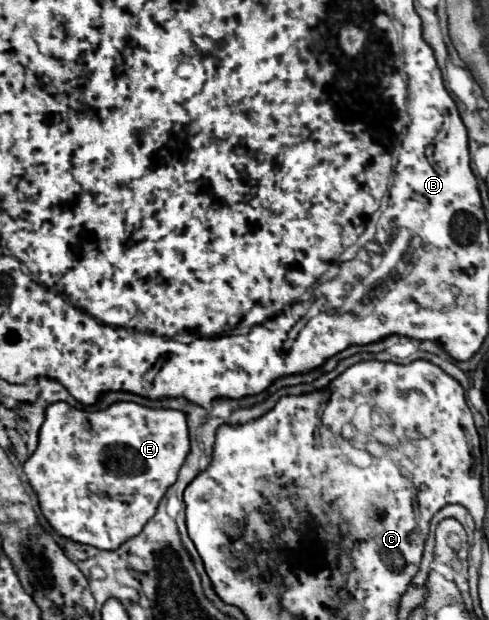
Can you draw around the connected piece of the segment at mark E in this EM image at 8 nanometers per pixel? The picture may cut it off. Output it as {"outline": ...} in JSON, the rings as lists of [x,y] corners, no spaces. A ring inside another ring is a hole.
{"outline":[[[56,402],[56,404],[52,404],[52,406],[46,408],[46,420],[44,420],[44,424],[42,424],[42,428],[40,428],[38,448],[36,448],[36,452],[26,460],[24,472],[26,472],[26,476],[28,476],[28,482],[32,484],[32,488],[34,488],[36,494],[38,494],[42,514],[48,518],[48,522],[54,526],[54,530],[56,530],[58,534],[62,534],[64,538],[70,538],[70,540],[74,540],[74,542],[80,542],[80,544],[96,546],[96,548],[100,548],[100,550],[116,550],[116,548],[120,548],[126,540],[138,536],[138,534],[142,532],[142,528],[146,526],[146,522],[156,514],[158,504],[160,504],[160,500],[164,498],[166,490],[176,482],[178,472],[180,472],[180,466],[184,464],[184,460],[186,460],[186,456],[188,456],[188,450],[190,450],[188,424],[186,424],[186,414],[180,412],[180,410],[164,410],[164,408],[152,410],[152,408],[146,408],[146,406],[132,404],[132,402],[118,402],[118,404],[112,404],[112,406],[106,408],[106,410],[86,412],[86,410],[80,410],[80,408],[74,408],[74,406],[66,404],[66,402]]]}

